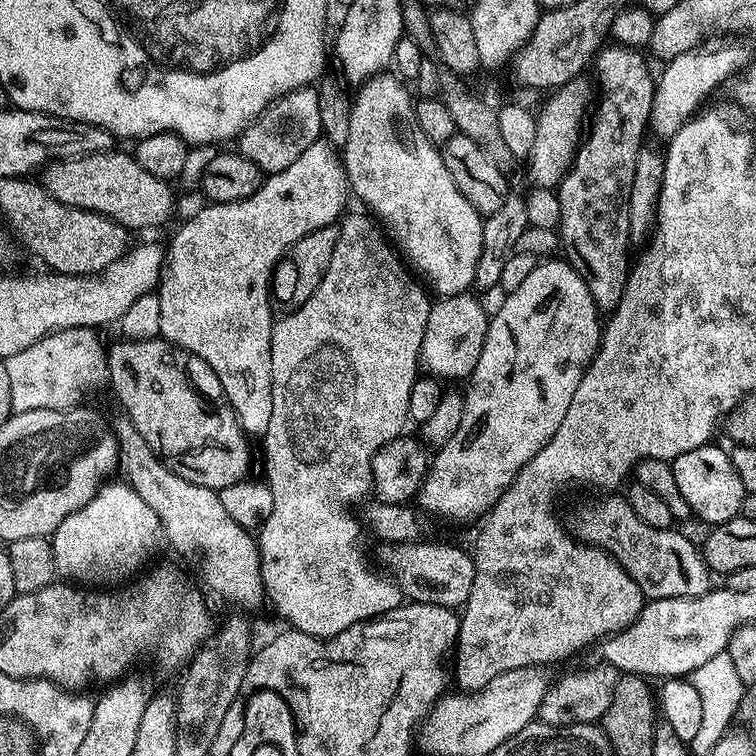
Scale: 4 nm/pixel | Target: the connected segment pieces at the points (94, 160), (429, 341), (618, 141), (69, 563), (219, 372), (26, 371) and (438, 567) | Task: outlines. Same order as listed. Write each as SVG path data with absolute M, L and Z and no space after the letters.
M109 150L106 152L92 152L89 156L73 156L71 158L61 158L49 163L43 169L44 177L42 183L44 189L58 202L65 204L67 208L81 208L97 212L103 216L108 216L116 224L121 224L124 228L135 230L135 228L156 228L159 224L164 224L168 220L168 215L172 212L172 187L166 180L154 178L142 166L138 166L135 155L124 152Z
M461 294L458 296L445 296L437 299L430 310L430 318L426 318L426 334L422 334L422 346L420 347L420 358L425 368L431 375L441 381L460 380L472 375L474 366L478 366L478 358L482 354L484 338L488 334L489 313L484 313L484 308L472 297L472 294Z
M605 46L600 49L594 61L594 69L596 68L600 74L604 97L596 108L596 117L592 120L592 133L589 136L587 133L583 137L571 168L558 185L560 197L558 235L562 241L563 255L568 265L580 275L582 282L586 282L586 290L590 290L590 298L594 298L597 309L604 314L612 313L618 306L630 271L630 258L628 260L630 182L634 182L634 162L645 143L644 132L646 136L649 131L650 106L654 102L656 89L656 80L653 73L652 76L648 73L648 64L644 61L644 55L643 51L635 48Z
M105 483L84 508L67 516L62 526L52 533L57 577L84 586L116 586L135 577L159 550L160 544L165 543L158 514L154 514L127 483L112 483Z
M321 138L303 152L298 162L286 170L271 173L250 198L225 204L209 203L208 208L194 213L173 234L172 245L167 245L166 263L158 285L162 302L160 336L185 353L193 352L216 375L228 399L227 407L236 413L236 419L249 437L263 437L270 426L270 410L274 410L270 362L274 315L268 301L268 279L283 252L285 255L292 245L314 230L336 224L347 200L350 200L350 189L343 155L337 145Z
M64 328L61 332L49 332L34 346L7 357L12 412L74 408L87 392L103 385L108 379L108 353L100 334L94 328Z
M423 538L411 544L384 542L379 547L380 560L385 568L383 571L400 587L401 593L409 601L456 610L470 598L470 586L474 586L471 551L463 552L456 544L431 544Z

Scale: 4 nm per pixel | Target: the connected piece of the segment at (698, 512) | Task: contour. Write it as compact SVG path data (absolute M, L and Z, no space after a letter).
M709 442L698 450L686 450L686 454L678 454L678 458L671 461L674 482L678 482L678 494L686 498L692 508L692 516L701 516L708 526L721 524L740 515L745 494L742 478L738 478L738 470L734 470L731 455L714 445Z

